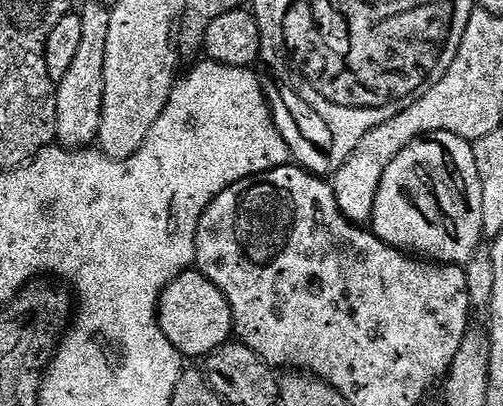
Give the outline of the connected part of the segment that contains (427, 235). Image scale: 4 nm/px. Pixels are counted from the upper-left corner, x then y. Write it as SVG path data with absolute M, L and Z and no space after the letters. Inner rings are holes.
M436 130L430 136L420 136L415 141L410 142L407 147L395 157L393 164L389 164L389 168L385 168L385 176L381 176L381 184L377 192L377 200L375 207L371 213L370 229L383 242L388 242L391 246L397 246L407 252L414 252L419 256L426 256L431 260L438 260L443 264L467 264L472 261L470 259L475 254L479 242L483 238L483 181L479 178L480 159L477 157L475 150L468 139L461 137L460 134L454 134L448 130Z

